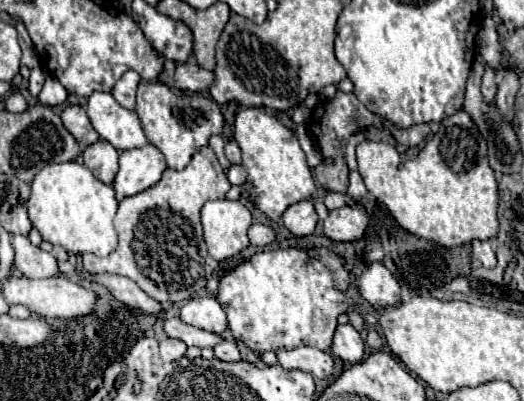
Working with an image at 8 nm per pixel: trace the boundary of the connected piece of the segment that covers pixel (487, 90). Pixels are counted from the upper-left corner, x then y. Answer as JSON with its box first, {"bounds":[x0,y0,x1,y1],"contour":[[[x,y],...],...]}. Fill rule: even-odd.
{"bounds":[481,65,497,103],"contour":[[[485,65],[485,73],[483,73],[483,83],[481,83],[481,93],[485,97],[487,103],[491,103],[495,99],[497,93],[497,83],[495,83],[495,71],[491,67]]]}

